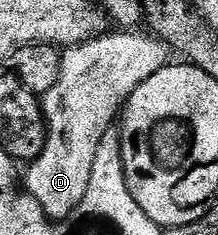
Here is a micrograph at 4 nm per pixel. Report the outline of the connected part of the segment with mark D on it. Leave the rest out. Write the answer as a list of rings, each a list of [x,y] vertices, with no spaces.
[[[111,31],[84,45],[70,46],[63,53],[63,71],[59,81],[49,92],[42,94],[41,104],[49,124],[49,136],[35,166],[27,173],[26,192],[39,200],[40,205],[53,219],[67,219],[78,210],[79,204],[87,198],[91,186],[91,176],[99,145],[103,137],[112,132],[115,116],[124,112],[127,100],[157,71],[172,64],[173,50],[171,46],[160,41],[155,35],[146,37],[143,31]]]

